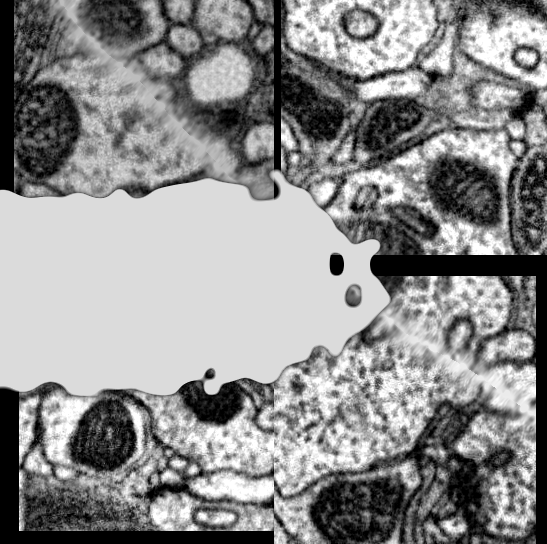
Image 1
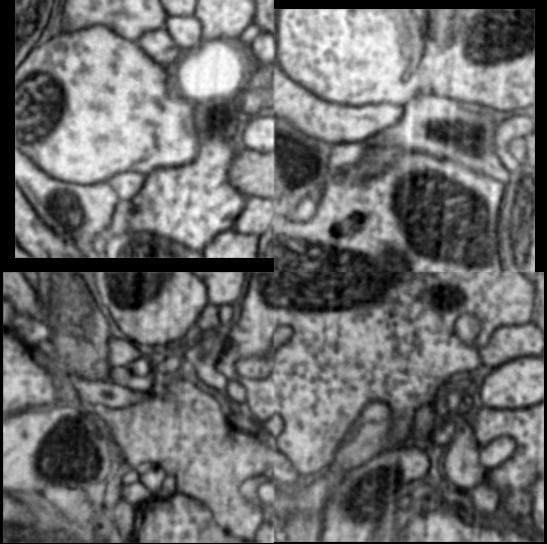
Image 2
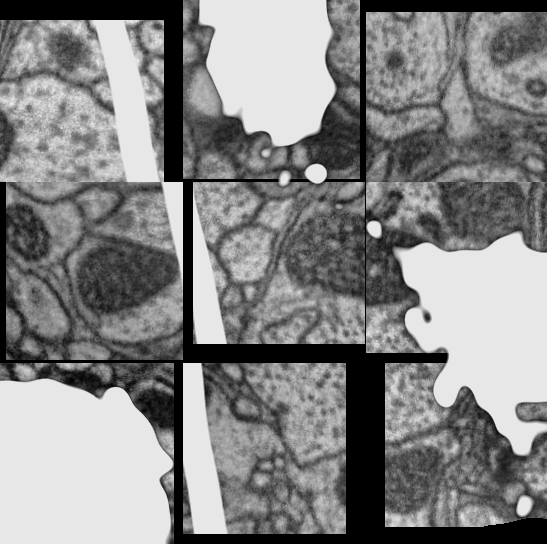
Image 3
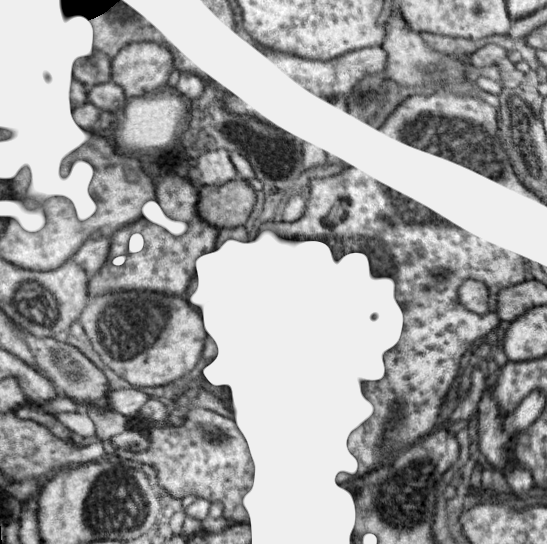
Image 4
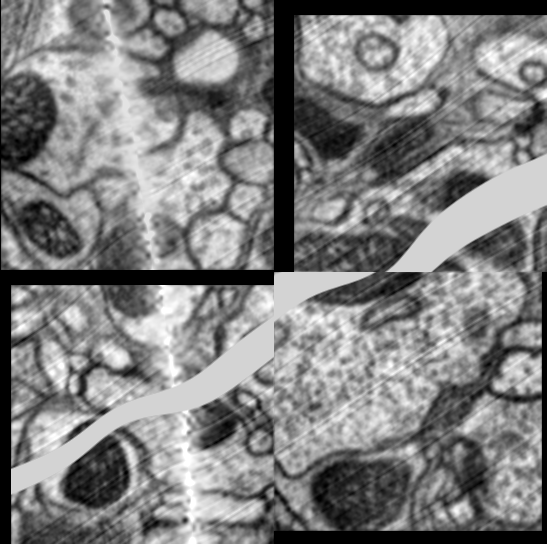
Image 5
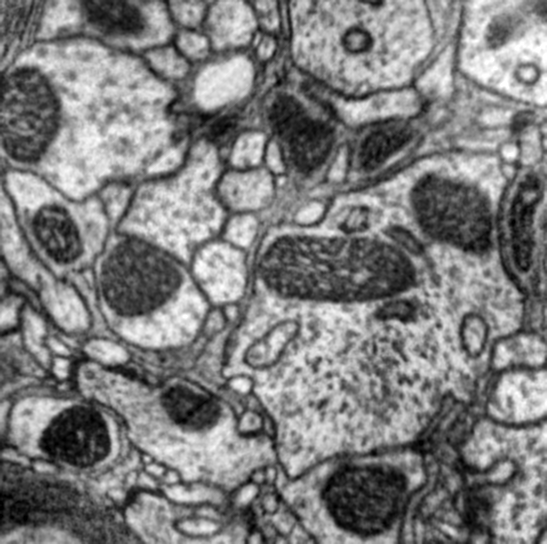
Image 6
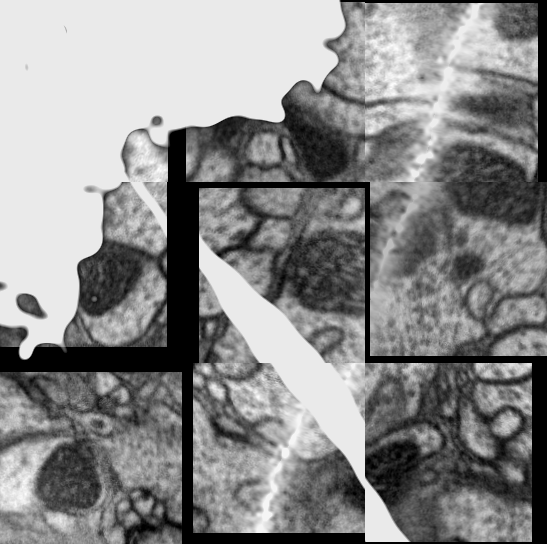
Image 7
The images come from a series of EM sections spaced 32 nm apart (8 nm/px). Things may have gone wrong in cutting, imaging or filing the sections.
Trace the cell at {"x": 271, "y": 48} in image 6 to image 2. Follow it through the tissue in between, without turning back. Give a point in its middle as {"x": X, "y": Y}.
{"x": 265, "y": 48}

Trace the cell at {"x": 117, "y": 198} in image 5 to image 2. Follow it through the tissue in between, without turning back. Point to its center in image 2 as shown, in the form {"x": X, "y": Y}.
{"x": 126, "y": 185}

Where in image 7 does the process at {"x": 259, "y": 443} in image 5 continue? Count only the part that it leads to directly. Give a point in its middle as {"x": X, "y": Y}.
{"x": 229, "y": 426}

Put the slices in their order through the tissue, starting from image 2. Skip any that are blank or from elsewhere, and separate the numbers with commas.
2, 7, 4, 3, 6, 1, 5

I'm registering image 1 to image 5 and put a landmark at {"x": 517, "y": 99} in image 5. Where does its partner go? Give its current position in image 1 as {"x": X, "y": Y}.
{"x": 510, "y": 87}

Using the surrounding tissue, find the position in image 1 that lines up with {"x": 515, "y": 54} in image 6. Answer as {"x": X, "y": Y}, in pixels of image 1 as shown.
{"x": 514, "y": 36}

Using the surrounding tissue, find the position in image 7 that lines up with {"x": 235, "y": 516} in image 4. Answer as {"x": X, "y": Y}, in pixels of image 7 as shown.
{"x": 176, "y": 518}

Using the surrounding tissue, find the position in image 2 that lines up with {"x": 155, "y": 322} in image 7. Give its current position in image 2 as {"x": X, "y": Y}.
{"x": 197, "y": 325}

